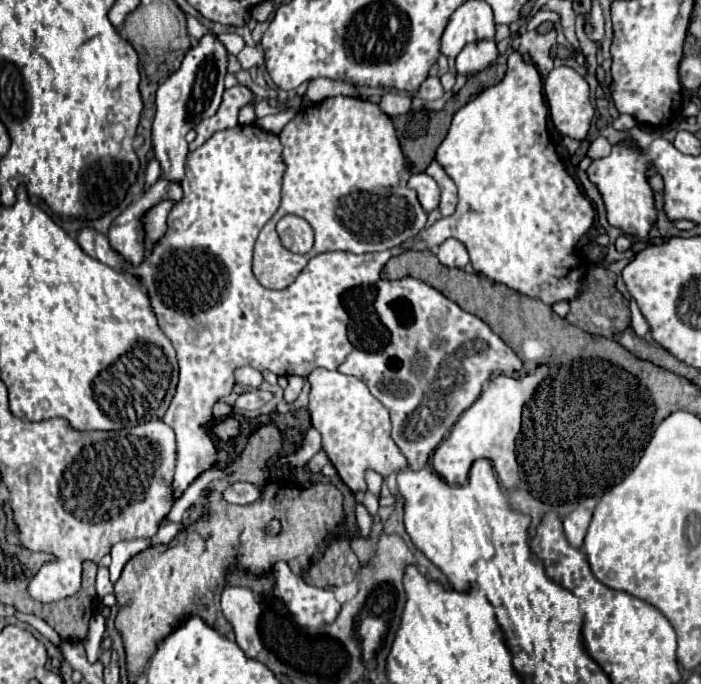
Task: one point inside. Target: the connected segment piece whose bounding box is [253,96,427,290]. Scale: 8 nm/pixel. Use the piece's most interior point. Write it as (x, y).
(342, 155)

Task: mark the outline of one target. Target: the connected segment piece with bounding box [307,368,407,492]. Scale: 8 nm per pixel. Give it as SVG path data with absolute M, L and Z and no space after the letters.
M315 368L309 374L309 414L311 424L321 432L322 449L333 466L337 468L341 480L353 490L365 490L365 470L373 468L381 476L393 470L403 470L407 466L405 456L391 438L391 418L389 410L381 406L377 398L369 392L365 382L355 376L341 374L337 370Z

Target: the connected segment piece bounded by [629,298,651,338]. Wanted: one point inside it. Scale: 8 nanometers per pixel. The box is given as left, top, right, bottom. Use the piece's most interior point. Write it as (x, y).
(639, 325)

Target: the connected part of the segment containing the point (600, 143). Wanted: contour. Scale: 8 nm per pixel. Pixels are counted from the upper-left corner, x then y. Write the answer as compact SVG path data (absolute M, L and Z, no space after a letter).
M597 138L595 142L591 142L591 148L589 148L589 156L595 160L595 158L603 158L607 156L611 150L611 144L605 140L605 138Z

